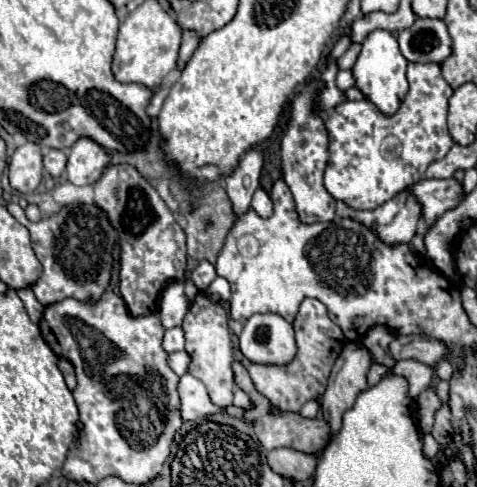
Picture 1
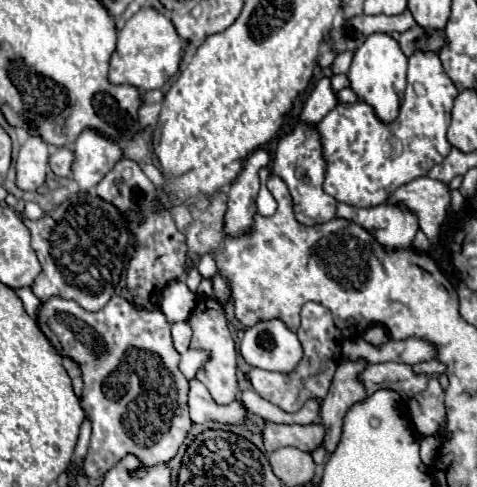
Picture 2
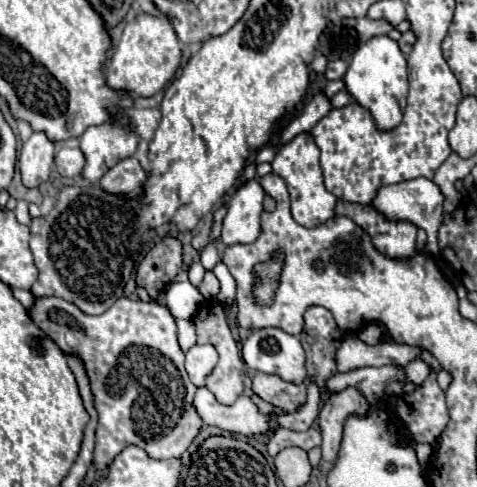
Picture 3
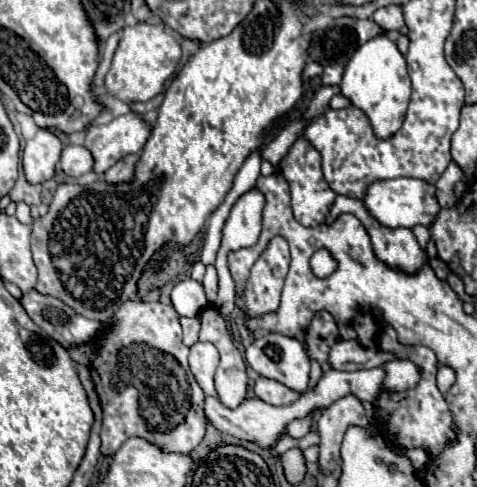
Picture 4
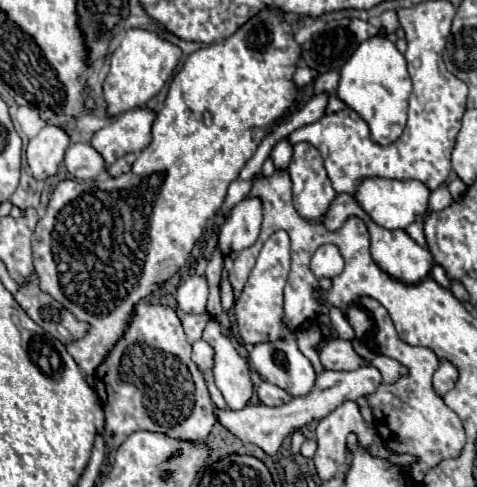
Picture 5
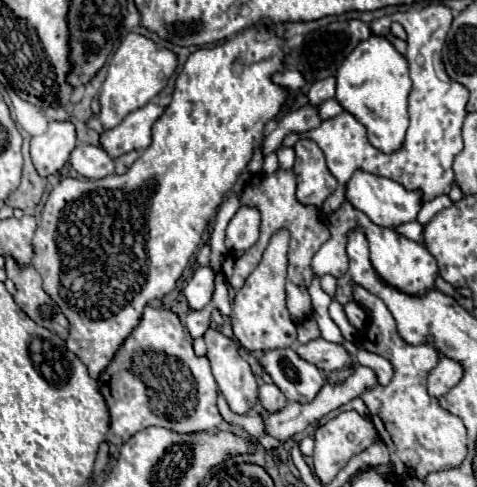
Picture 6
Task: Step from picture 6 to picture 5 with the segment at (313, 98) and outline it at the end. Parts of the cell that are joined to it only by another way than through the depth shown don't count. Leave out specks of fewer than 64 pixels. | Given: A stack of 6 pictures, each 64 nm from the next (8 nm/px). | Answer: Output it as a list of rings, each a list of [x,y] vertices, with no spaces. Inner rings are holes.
[[[336,70],[324,72],[314,80],[314,92],[332,92],[334,94],[338,80],[340,80],[340,74]]]

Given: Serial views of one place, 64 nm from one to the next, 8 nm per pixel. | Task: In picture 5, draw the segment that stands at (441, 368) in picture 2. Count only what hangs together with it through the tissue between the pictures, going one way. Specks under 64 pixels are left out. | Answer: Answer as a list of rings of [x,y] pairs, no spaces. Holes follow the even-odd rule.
[[[358,344],[356,352],[360,352],[360,356],[364,356],[366,360],[372,360],[372,366],[376,366],[380,370],[380,374],[382,374],[384,384],[394,384],[400,376],[404,376],[408,372],[398,360],[392,360],[388,356],[382,356],[382,354],[374,354],[364,344]]]

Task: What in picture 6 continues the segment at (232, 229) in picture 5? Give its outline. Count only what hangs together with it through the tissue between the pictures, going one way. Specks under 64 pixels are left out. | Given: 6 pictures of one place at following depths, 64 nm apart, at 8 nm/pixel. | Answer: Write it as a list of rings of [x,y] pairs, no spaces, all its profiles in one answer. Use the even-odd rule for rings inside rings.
[[[240,206],[236,216],[230,220],[226,228],[226,248],[228,250],[248,250],[258,240],[258,228],[260,228],[260,212],[252,206]]]

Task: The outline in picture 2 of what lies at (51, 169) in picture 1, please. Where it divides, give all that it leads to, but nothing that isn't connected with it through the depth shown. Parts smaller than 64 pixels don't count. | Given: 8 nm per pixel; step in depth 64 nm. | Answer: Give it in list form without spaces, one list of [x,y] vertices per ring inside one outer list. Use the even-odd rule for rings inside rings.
[[[52,148],[48,164],[56,176],[70,176],[72,150],[70,148]]]

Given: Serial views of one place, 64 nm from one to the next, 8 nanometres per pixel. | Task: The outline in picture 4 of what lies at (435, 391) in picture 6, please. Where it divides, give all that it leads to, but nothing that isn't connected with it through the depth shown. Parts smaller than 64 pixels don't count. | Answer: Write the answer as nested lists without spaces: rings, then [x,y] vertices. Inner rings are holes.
[[[448,366],[438,368],[438,388],[440,390],[448,390],[454,384],[454,378],[456,378],[456,374],[452,368],[448,368]]]

